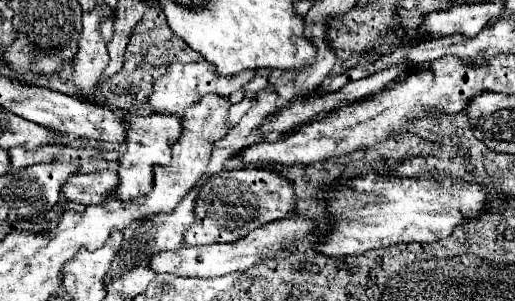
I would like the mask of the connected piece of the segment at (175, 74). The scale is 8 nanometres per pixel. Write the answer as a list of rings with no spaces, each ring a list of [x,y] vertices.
[[[200,60],[194,64],[180,64],[174,62],[168,68],[168,76],[162,76],[162,80],[158,80],[158,84],[154,84],[154,92],[150,96],[150,104],[162,112],[168,110],[172,114],[182,114],[190,104],[198,102],[204,94],[222,94],[222,96],[230,96],[232,92],[240,90],[246,82],[250,82],[254,78],[254,70],[252,72],[240,72],[236,76],[218,76],[218,72],[214,70],[214,66],[208,60]]]

